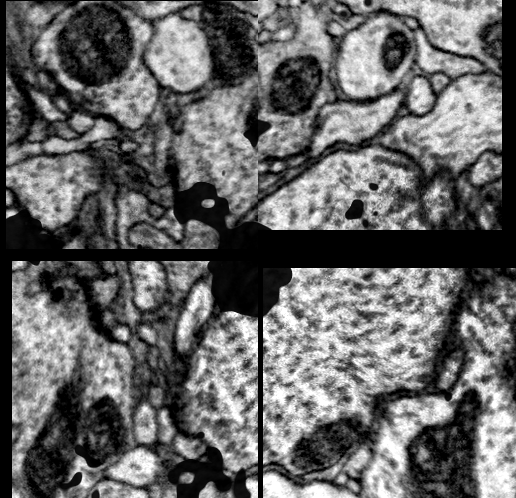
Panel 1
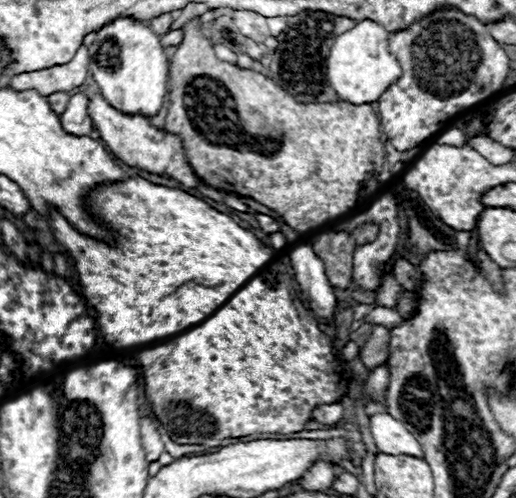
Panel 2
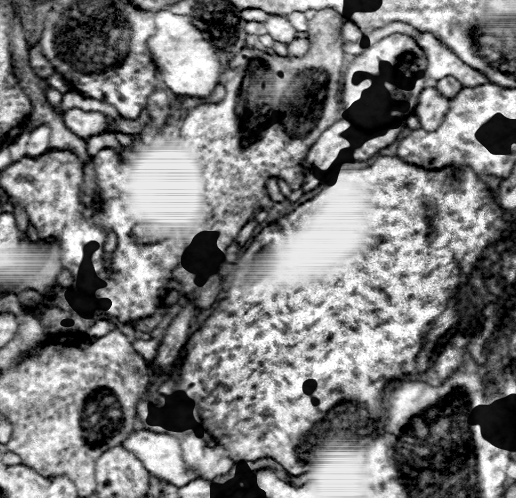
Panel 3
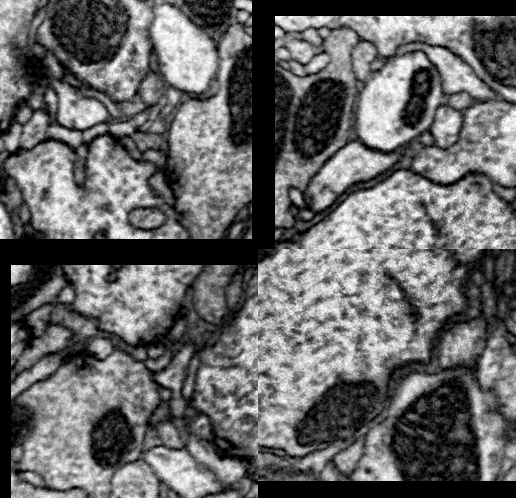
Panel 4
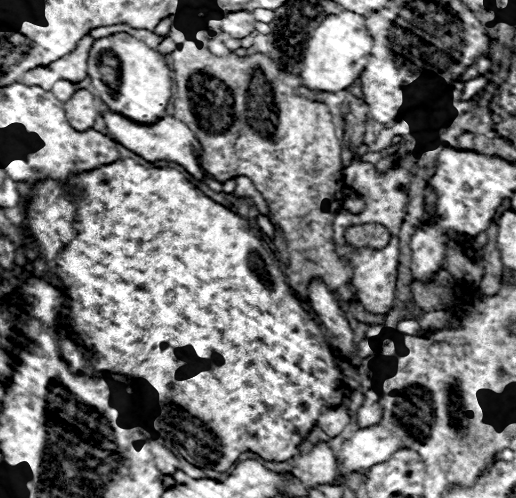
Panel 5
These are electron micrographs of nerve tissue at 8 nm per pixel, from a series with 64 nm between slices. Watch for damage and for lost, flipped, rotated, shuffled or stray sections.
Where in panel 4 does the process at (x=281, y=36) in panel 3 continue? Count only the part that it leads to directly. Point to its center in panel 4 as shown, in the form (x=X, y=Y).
(x=301, y=52)

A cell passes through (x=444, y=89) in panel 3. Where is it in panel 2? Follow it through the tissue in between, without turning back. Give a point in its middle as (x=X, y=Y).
(x=58, y=101)

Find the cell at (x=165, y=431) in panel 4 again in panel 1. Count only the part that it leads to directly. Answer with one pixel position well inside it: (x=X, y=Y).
(x=146, y=429)

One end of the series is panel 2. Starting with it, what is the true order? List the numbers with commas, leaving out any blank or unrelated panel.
2, 1, 5, 3, 4

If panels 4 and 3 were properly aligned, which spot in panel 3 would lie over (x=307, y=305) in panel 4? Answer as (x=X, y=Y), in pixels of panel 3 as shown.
(x=308, y=322)

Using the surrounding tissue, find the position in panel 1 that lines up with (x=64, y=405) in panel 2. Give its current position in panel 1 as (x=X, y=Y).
(x=455, y=434)

